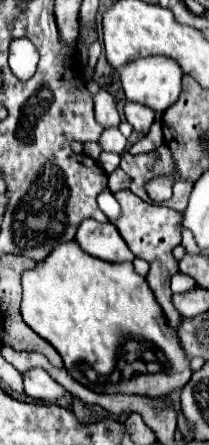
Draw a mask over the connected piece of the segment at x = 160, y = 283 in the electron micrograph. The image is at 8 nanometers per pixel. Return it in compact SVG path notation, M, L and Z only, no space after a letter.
M120 190L114 194L114 198L120 204L120 216L114 220L114 226L118 228L120 236L128 244L128 248L134 252L134 256L146 260L150 264L150 270L146 274L146 280L150 284L150 290L154 292L158 304L162 306L170 326L176 330L180 322L178 310L172 306L172 292L170 292L170 276L178 272L178 260L174 258L172 250L180 244L182 236L178 230L178 224L182 222L180 212L172 212L170 208L156 204L156 202L144 202L138 196L134 196L130 190Z

